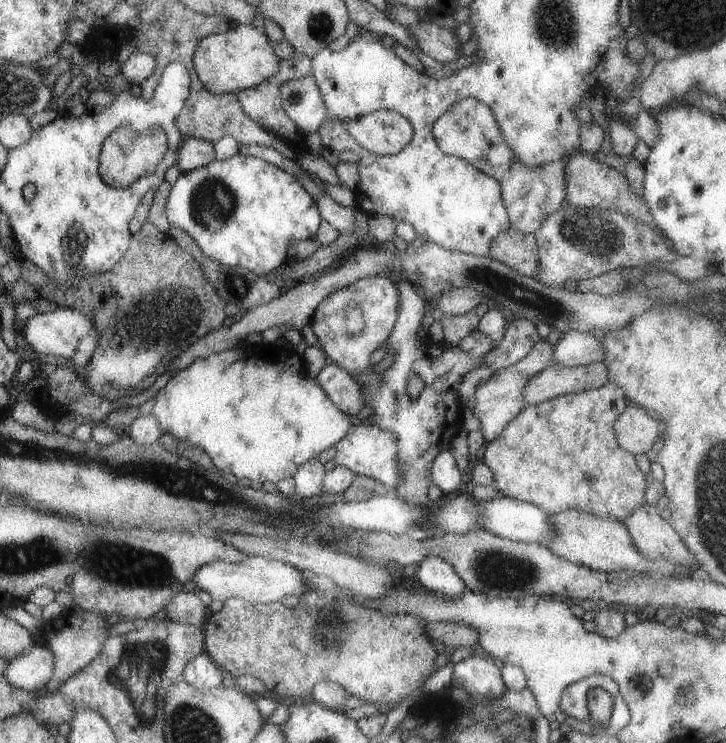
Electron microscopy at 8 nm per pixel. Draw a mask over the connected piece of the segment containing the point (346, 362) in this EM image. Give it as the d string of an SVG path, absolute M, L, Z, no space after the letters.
M381 276L366 277L325 296L314 309L309 325L328 361L338 364L351 376L360 373L357 380L364 391L377 393L383 383L383 373L365 375L364 372L374 366L369 362L370 355L378 346L386 344L398 311L397 282Z

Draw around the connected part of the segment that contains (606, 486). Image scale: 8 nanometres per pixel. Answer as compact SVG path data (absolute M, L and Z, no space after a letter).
M609 380L597 389L568 393L537 405L528 405L479 454L493 472L492 488L499 495L535 504L550 515L576 509L624 522L632 511L644 504L649 482L649 476L638 468L635 455L624 450L615 437L614 423L629 403L626 393Z

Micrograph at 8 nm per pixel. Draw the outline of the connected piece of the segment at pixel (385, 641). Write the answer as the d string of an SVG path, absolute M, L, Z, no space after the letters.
M334 588L334 590L314 589L300 595L299 604L296 608L286 608L282 601L271 603L253 603L240 597L232 597L224 601L222 610L216 613L208 613L204 622L203 641L204 652L223 670L233 678L240 675L250 675L259 678L268 690L268 695L275 697L279 701L296 700L306 701L310 699L311 690L320 681L332 681L339 684L341 688L348 691L348 694L358 696L360 699L367 700L374 705L395 703L400 704L406 697L418 690L425 680L434 674L432 669L437 652L432 646L432 642L425 634L426 621L412 615L383 615L380 611L371 609L367 606L366 600L354 600L352 594L345 588Z

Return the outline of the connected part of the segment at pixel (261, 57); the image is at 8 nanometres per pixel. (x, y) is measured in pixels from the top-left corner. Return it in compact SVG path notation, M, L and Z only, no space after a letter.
M251 23L234 25L226 32L212 33L199 40L193 54L193 65L208 92L217 96L238 94L244 89L258 86L278 72L280 59L273 47L263 29Z

